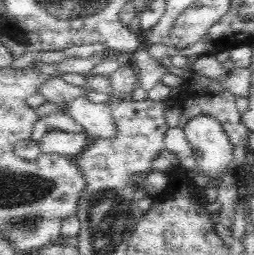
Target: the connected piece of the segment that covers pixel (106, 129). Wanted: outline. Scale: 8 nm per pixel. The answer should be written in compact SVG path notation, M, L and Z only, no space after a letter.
M84 94L75 96L66 105L66 114L72 117L87 137L111 139L117 135L112 107L107 103L91 102Z

